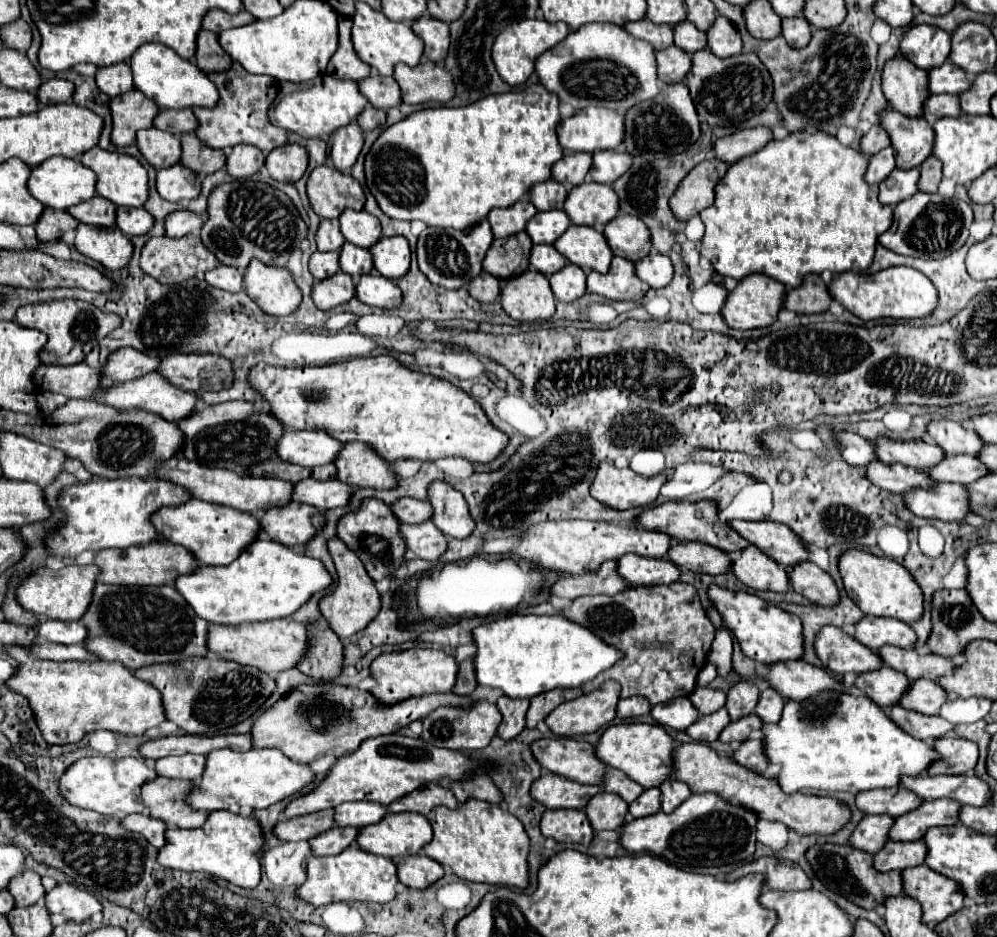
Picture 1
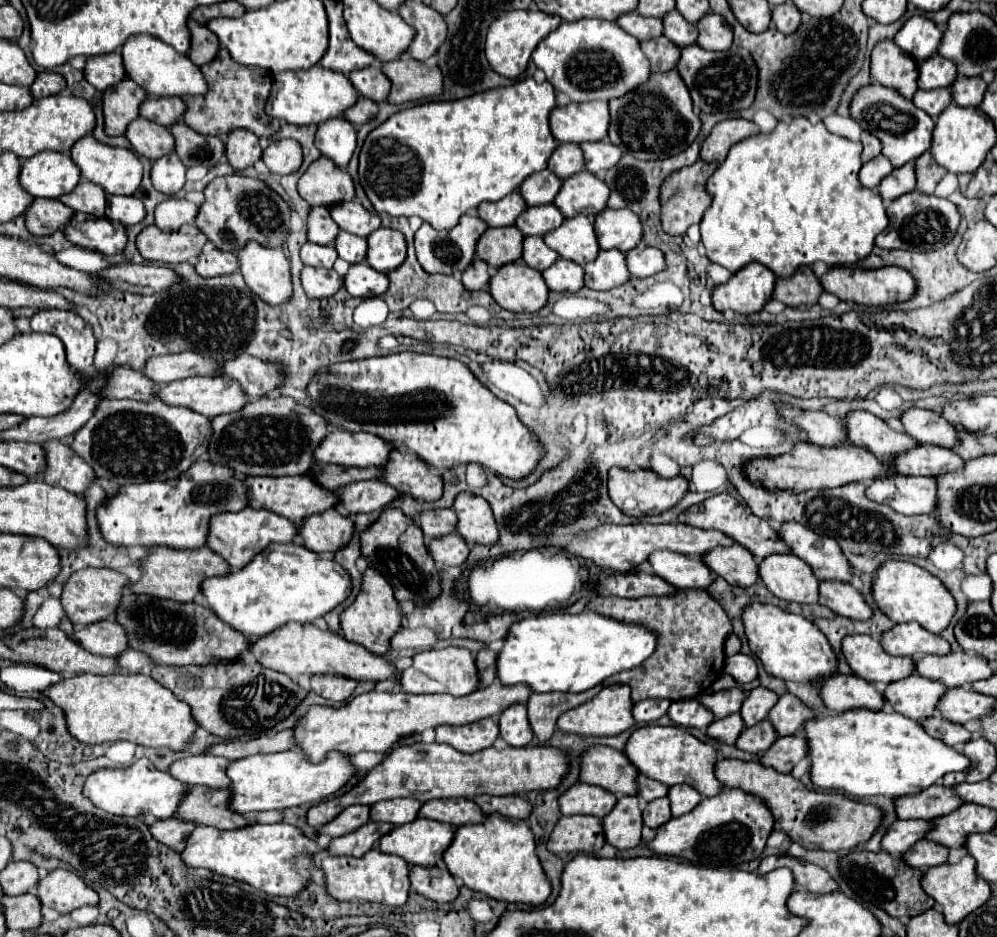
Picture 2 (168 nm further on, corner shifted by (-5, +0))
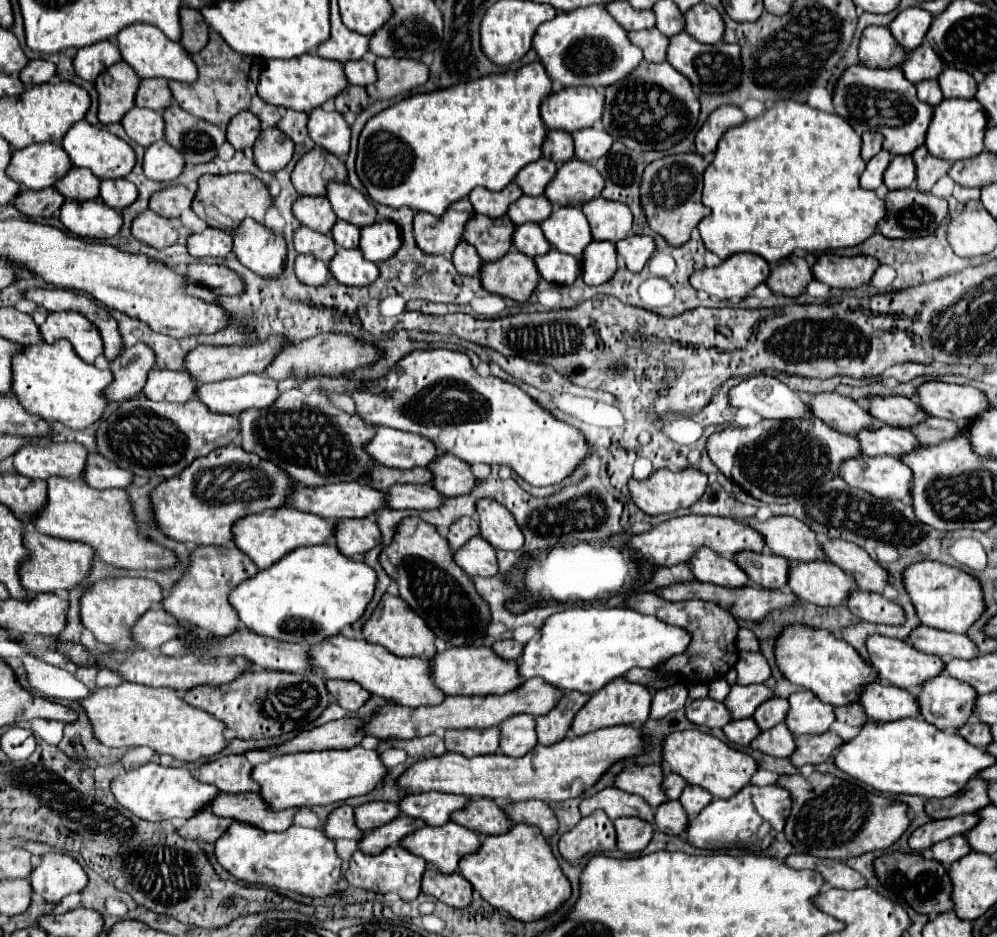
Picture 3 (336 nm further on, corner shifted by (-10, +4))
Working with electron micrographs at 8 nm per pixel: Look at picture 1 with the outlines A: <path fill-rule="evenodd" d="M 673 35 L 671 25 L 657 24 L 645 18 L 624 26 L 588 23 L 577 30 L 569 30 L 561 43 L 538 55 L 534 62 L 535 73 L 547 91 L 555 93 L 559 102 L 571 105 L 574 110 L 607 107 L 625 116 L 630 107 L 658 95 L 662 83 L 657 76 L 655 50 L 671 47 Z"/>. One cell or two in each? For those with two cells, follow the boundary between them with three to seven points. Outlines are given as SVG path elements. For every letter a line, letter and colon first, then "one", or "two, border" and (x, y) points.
A: two, border (623, 26), (630, 34), (645, 40), (654, 50)

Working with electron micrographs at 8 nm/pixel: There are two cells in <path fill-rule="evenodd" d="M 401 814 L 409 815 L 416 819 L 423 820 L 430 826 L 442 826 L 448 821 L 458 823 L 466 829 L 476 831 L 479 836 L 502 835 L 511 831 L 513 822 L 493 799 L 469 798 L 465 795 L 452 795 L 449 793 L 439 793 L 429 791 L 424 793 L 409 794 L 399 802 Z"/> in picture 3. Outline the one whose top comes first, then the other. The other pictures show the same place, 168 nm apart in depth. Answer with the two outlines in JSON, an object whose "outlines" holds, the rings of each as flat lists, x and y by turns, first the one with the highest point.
{"outlines":[[[429,791,409,794,399,802,401,814,423,820,430,826,442,826,451,820,456,811,464,810,471,798]],[[471,798,464,810,451,815,452,822,476,831,479,836,502,835,511,831,513,822,493,799]]]}

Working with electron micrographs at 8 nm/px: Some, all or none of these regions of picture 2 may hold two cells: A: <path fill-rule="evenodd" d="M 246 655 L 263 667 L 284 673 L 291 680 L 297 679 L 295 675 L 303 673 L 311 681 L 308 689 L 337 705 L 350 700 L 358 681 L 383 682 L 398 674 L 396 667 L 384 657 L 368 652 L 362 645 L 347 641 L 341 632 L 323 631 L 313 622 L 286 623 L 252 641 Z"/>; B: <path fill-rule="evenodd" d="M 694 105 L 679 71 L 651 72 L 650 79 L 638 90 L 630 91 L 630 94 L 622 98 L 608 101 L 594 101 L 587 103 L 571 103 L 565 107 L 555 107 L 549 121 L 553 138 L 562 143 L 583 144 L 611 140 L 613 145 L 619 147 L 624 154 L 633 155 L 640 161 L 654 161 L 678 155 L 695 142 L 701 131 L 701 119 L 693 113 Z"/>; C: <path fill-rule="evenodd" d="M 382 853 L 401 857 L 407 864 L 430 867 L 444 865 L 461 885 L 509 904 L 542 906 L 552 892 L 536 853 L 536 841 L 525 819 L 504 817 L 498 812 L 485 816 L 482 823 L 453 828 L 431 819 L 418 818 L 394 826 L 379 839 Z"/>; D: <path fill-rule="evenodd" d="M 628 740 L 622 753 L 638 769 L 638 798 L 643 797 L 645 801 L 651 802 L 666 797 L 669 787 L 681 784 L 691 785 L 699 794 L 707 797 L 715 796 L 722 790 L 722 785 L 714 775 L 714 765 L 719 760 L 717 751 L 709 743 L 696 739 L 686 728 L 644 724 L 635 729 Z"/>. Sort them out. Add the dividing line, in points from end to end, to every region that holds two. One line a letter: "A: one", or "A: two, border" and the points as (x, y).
A: two, border (307, 677), (316, 673), (338, 673), (358, 680)
B: two, border (609, 102), (610, 121), (607, 132), (608, 139)
C: two, border (454, 828), (452, 838), (442, 852), (441, 864)
D: two, border (638, 772), (642, 772), (668, 787)

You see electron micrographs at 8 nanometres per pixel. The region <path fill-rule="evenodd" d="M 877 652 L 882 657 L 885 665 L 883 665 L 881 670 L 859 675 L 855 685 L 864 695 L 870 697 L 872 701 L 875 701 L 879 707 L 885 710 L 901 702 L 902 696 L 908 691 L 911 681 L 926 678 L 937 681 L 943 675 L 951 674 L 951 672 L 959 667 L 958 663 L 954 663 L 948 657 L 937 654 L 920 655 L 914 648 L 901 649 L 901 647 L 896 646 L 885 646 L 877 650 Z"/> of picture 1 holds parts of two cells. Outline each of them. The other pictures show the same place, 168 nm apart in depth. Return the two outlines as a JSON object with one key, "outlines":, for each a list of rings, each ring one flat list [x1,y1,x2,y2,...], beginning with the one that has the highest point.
{"outlines":[[[885,646,877,650,884,664,910,678,930,679,937,681,943,675,957,670,958,663,937,654,920,655,913,649,901,649,896,646]],[[885,664,881,670,859,675,855,682,856,687,864,695,870,697,882,709,887,710,901,702,902,696,910,687,911,680]]]}

